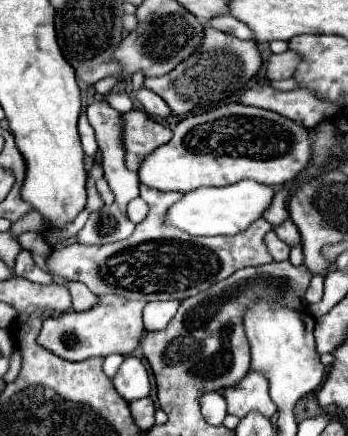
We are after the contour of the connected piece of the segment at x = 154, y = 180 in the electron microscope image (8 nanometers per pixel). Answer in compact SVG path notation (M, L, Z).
M226 104L222 108L208 110L204 114L192 114L180 120L174 126L174 136L168 144L154 150L140 166L140 182L158 190L176 190L176 192L190 192L202 186L228 186L240 180L256 180L268 186L292 182L310 162L312 156L312 142L310 130L290 118L284 118L276 112L242 106L242 104Z

